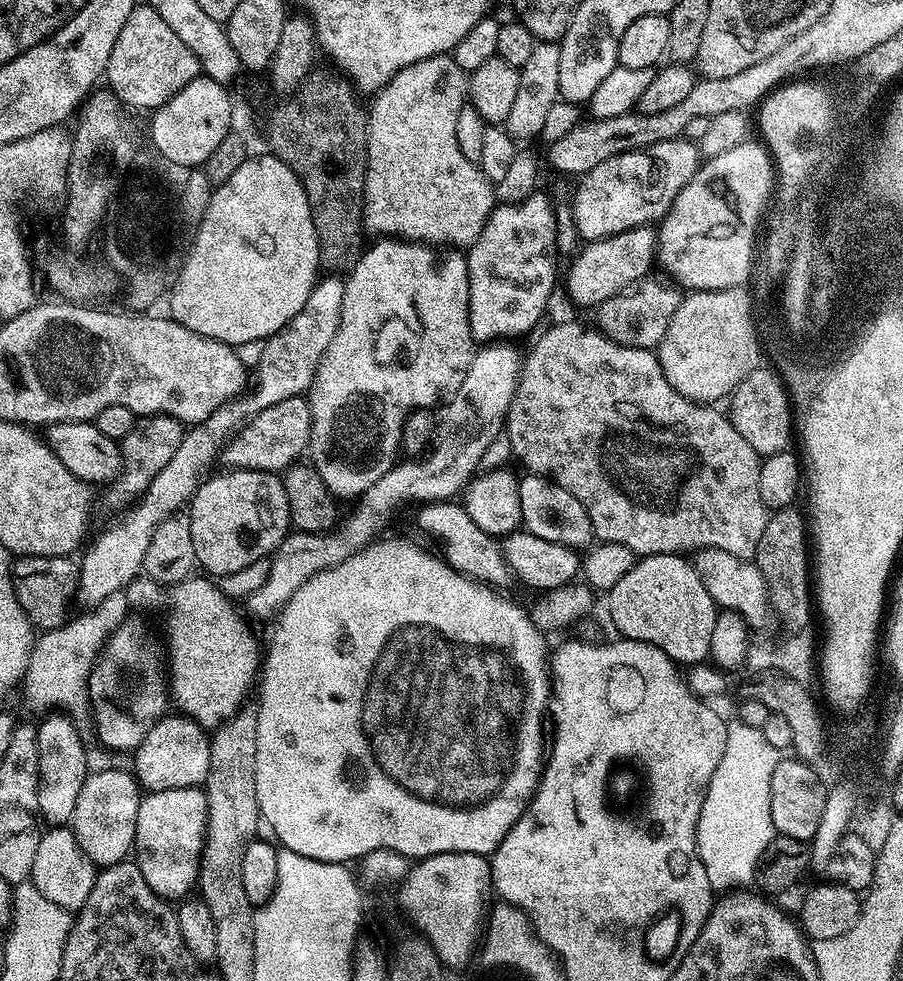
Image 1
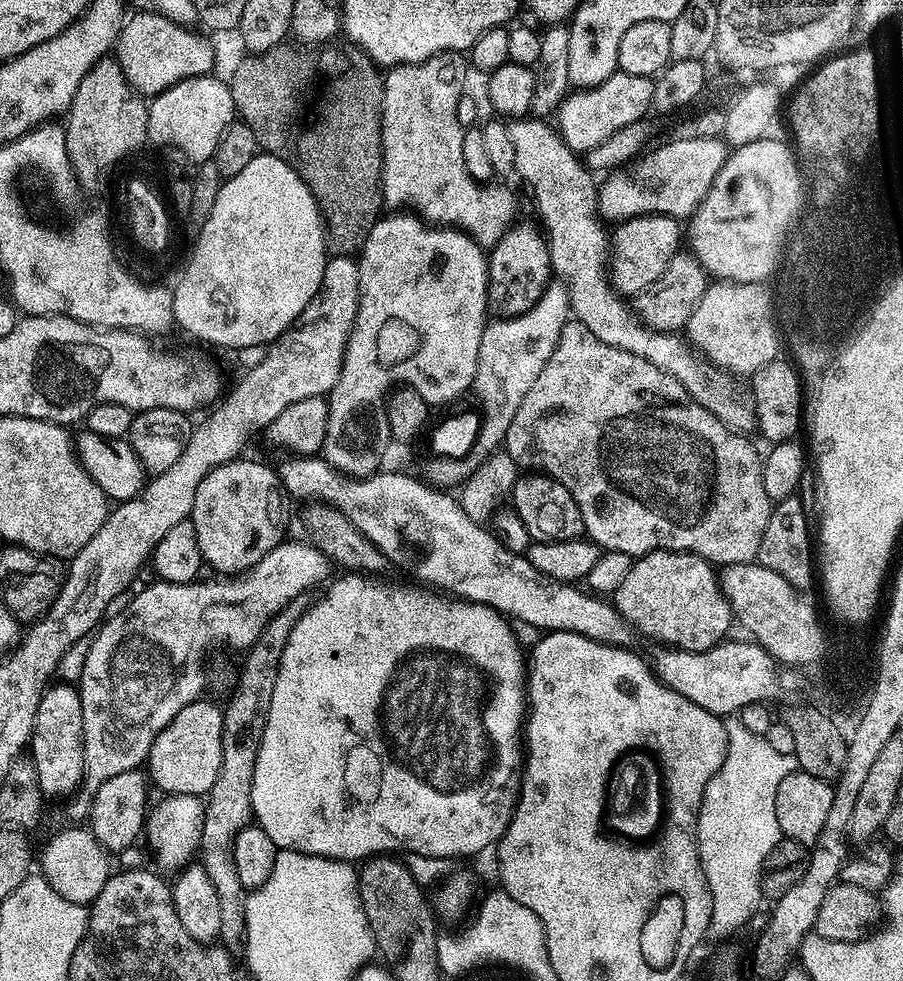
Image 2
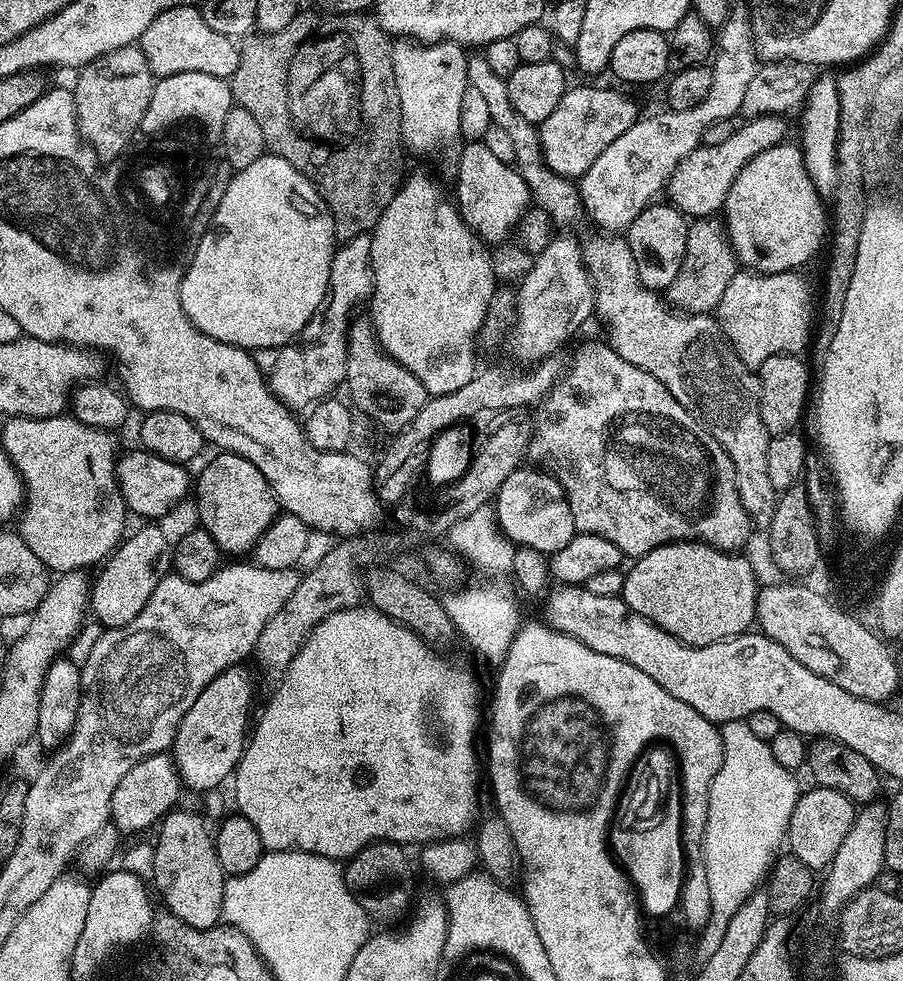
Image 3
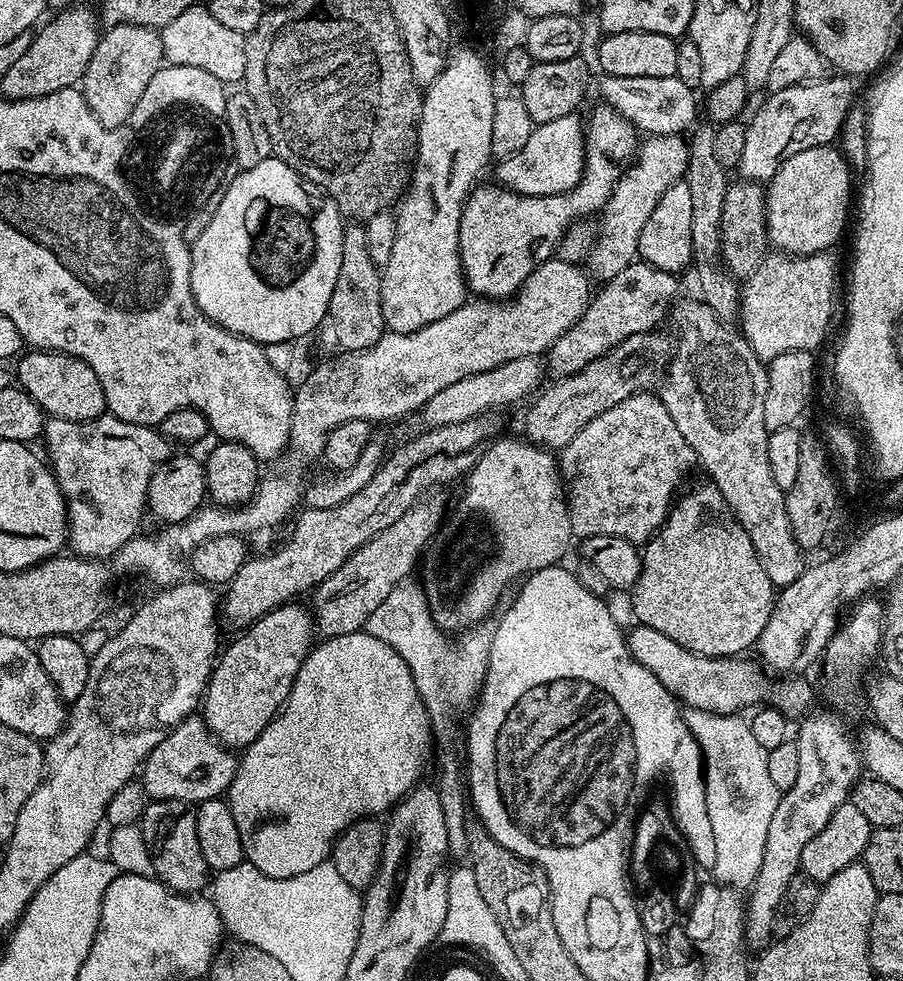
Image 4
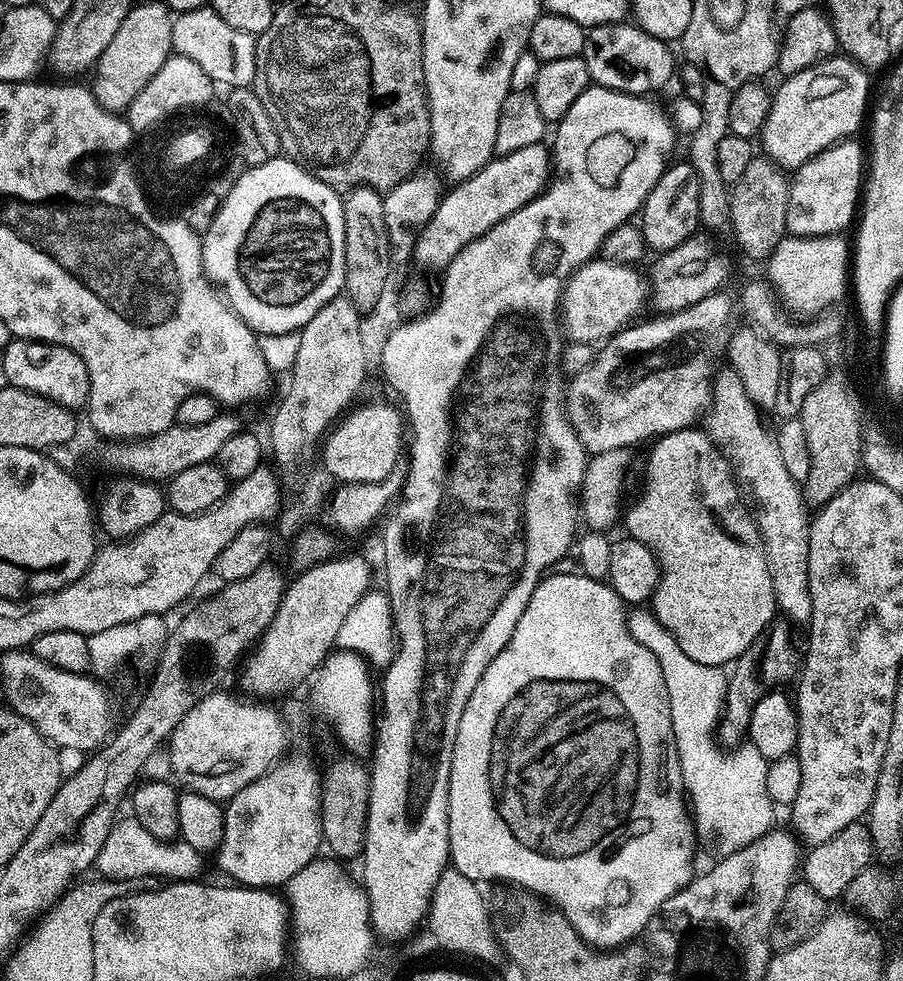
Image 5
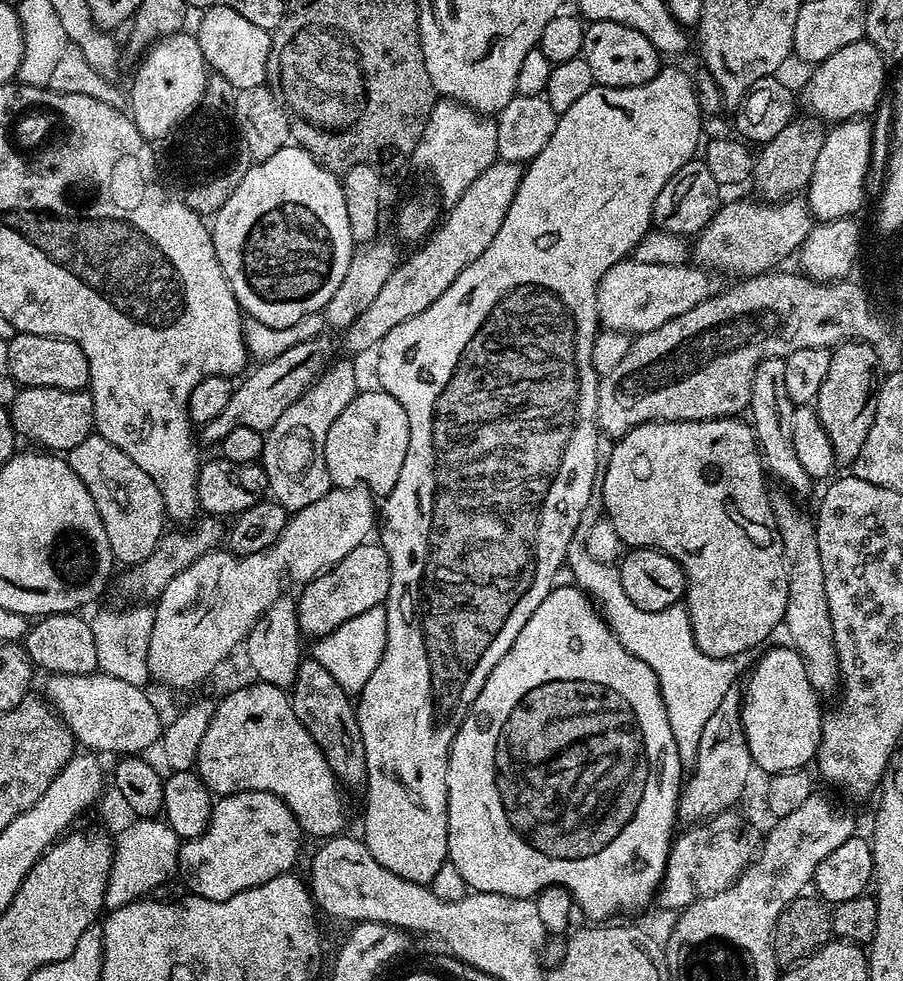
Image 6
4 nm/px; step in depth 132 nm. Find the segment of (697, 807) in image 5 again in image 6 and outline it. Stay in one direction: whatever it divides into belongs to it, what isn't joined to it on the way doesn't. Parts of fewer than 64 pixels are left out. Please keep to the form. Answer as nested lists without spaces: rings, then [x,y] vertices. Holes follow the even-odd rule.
[[[579,539],[570,542],[566,568],[567,571],[572,571],[572,576],[576,579],[573,580],[575,587],[588,593],[594,601],[618,642],[622,642],[622,646],[626,646],[626,650],[630,650],[634,658],[642,658],[642,662],[646,662],[646,666],[654,670],[662,702],[670,718],[670,730],[674,730],[674,742],[678,746],[681,765],[691,766],[698,754],[698,738],[702,738],[702,730],[706,727],[710,714],[714,714],[714,710],[718,710],[722,703],[722,698],[733,691],[736,668],[732,664],[735,663],[731,659],[714,658],[698,650],[688,609],[683,603],[657,612],[638,610],[638,606],[634,606],[634,602],[626,598],[626,590],[622,590],[619,567],[616,564],[594,562],[594,558],[586,554]]]

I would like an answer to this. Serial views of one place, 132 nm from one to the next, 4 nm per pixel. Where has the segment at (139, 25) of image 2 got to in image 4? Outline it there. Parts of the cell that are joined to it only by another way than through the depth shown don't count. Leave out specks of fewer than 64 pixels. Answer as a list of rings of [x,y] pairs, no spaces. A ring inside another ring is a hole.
[[[197,2],[190,10],[182,10],[174,22],[159,29],[162,38],[162,50],[168,64],[178,66],[194,66],[198,70],[206,70],[206,74],[214,74],[214,78],[223,80],[225,85],[243,81],[246,70],[246,36],[238,30],[230,30],[222,26],[218,18],[214,18],[211,7]]]

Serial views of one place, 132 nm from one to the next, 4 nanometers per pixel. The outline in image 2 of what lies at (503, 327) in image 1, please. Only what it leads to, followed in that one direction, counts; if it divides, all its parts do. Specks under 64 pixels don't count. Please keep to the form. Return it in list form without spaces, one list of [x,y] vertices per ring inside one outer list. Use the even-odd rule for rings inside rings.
[[[519,228],[509,229],[488,256],[488,304],[503,317],[517,316],[532,308],[552,276],[547,241],[543,235],[537,229]]]

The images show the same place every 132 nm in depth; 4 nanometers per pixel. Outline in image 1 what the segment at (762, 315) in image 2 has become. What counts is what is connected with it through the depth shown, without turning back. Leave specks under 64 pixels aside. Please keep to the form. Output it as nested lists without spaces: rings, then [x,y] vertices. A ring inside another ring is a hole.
[[[705,291],[701,296],[695,296],[693,292],[687,293],[681,299],[678,310],[674,310],[674,318],[670,318],[670,326],[666,326],[666,334],[662,338],[658,349],[660,357],[660,365],[662,366],[662,374],[666,374],[666,382],[670,382],[670,386],[674,386],[674,390],[678,390],[678,394],[682,394],[688,400],[697,402],[720,402],[723,398],[731,397],[733,390],[738,386],[738,382],[742,382],[742,378],[746,378],[746,374],[750,374],[750,370],[761,367],[762,349],[760,340],[756,335],[755,322],[748,321],[748,305],[742,292],[723,292],[717,295],[713,291]]]

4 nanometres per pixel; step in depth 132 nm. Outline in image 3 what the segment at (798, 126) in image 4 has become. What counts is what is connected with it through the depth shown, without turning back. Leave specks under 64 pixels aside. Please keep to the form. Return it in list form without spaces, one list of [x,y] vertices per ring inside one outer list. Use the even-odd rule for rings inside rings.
[[[754,116],[740,124],[726,142],[717,144],[701,143],[689,156],[684,158],[668,180],[666,189],[671,203],[675,204],[685,217],[699,218],[714,216],[723,209],[730,186],[744,169],[746,164],[764,150],[770,150],[776,144],[785,143],[788,132],[787,119],[784,116]]]

